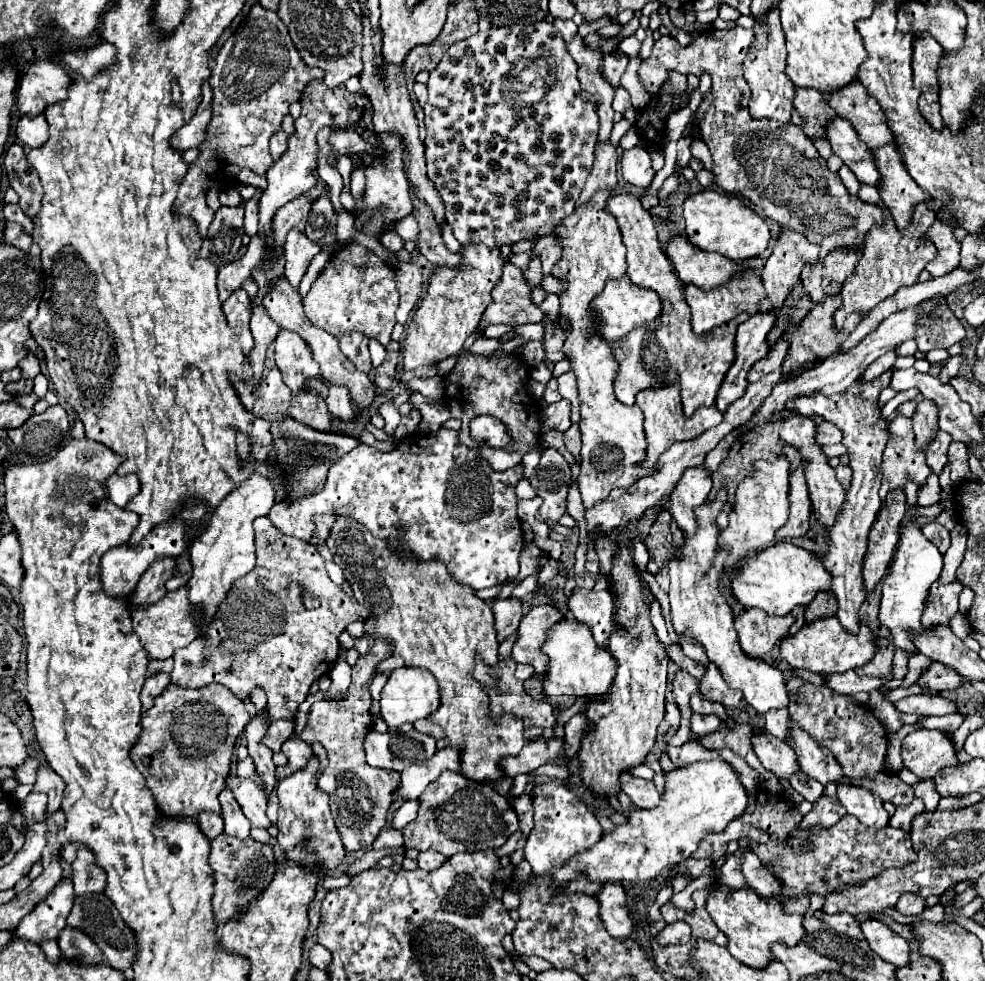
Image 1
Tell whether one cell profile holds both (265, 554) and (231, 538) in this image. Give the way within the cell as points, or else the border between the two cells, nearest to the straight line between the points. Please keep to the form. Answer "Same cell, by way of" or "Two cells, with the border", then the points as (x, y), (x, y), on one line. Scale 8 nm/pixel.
Two cells, with the border (227, 597), (231, 593), (232, 586), (235, 585), (236, 580), (243, 578), (255, 566), (255, 532), (253, 523), (256, 518), (268, 515)

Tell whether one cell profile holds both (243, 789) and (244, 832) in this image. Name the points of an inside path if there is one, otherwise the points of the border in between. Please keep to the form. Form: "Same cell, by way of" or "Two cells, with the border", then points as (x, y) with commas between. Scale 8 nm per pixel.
Two cells, with the border (227, 787), (232, 790), (243, 813), (251, 822), (251, 828)

